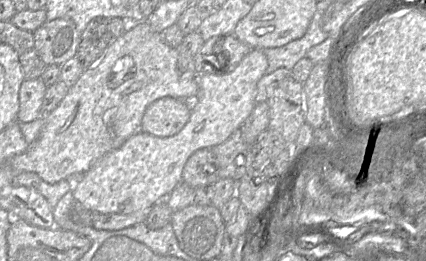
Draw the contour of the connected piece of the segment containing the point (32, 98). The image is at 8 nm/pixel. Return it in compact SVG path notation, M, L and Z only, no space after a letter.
M41 78L25 79L19 89L19 111L16 122L25 124L40 117L40 109L47 86Z

